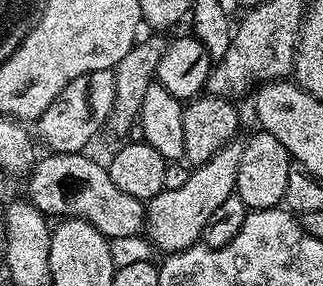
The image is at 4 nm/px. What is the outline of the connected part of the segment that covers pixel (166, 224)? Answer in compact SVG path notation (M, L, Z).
M240 141L224 143L210 161L189 170L186 181L180 188L164 189L153 199L147 200L144 231L148 242L157 252L184 251L201 242L206 221L210 221L210 213L214 213L214 209L218 209L218 205L226 201L226 197L236 193L238 161L242 161L243 148L243 142Z

